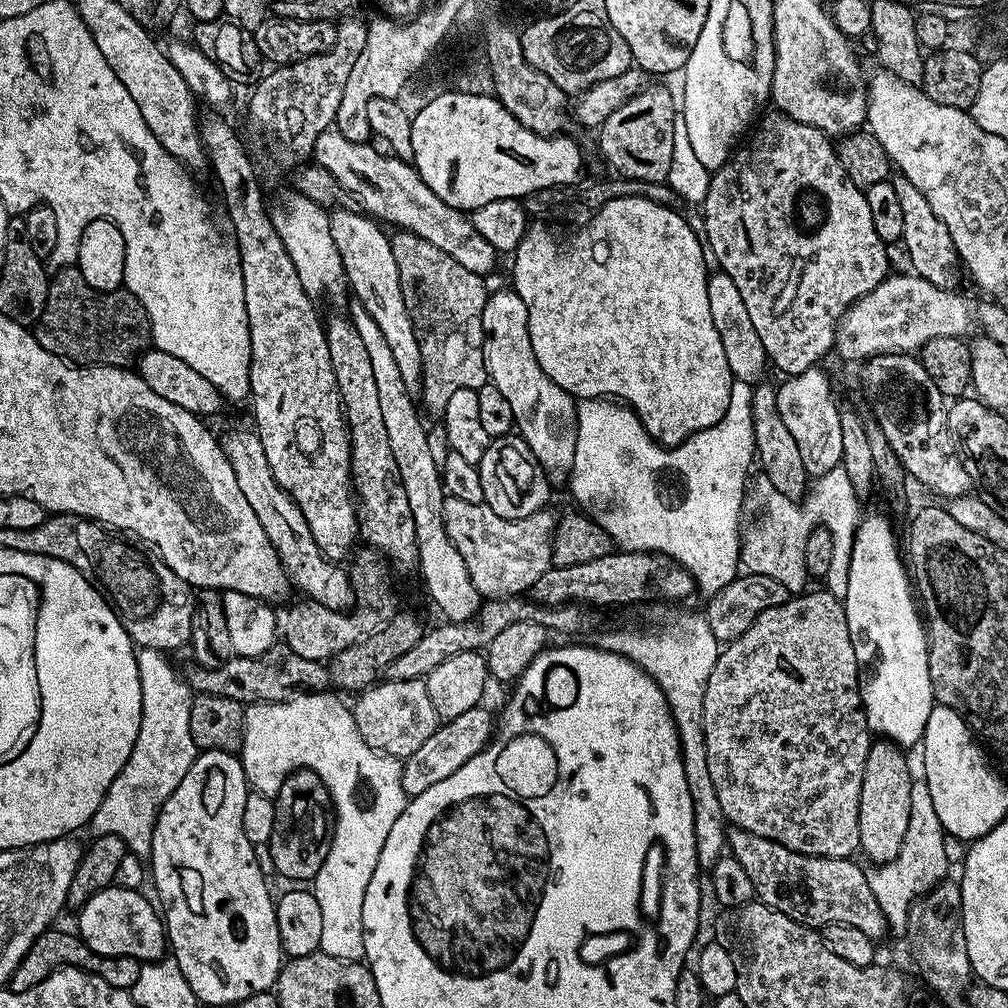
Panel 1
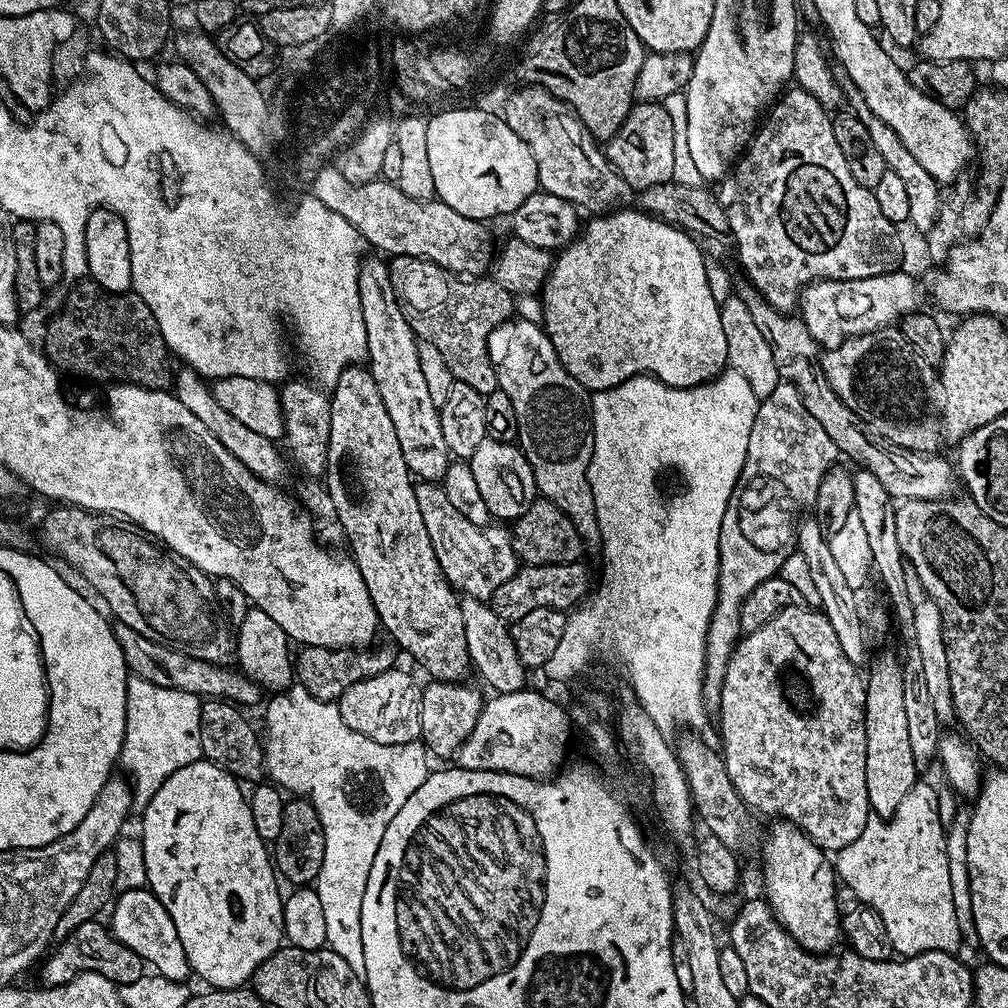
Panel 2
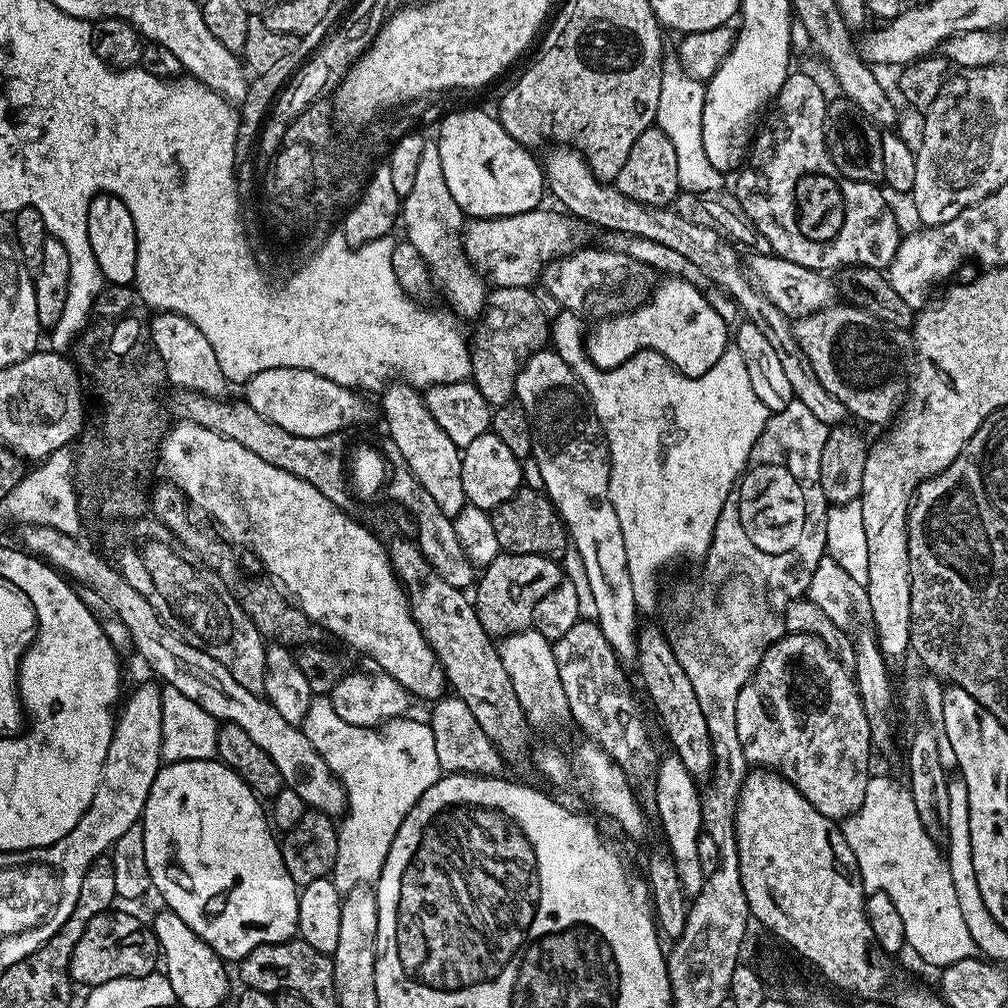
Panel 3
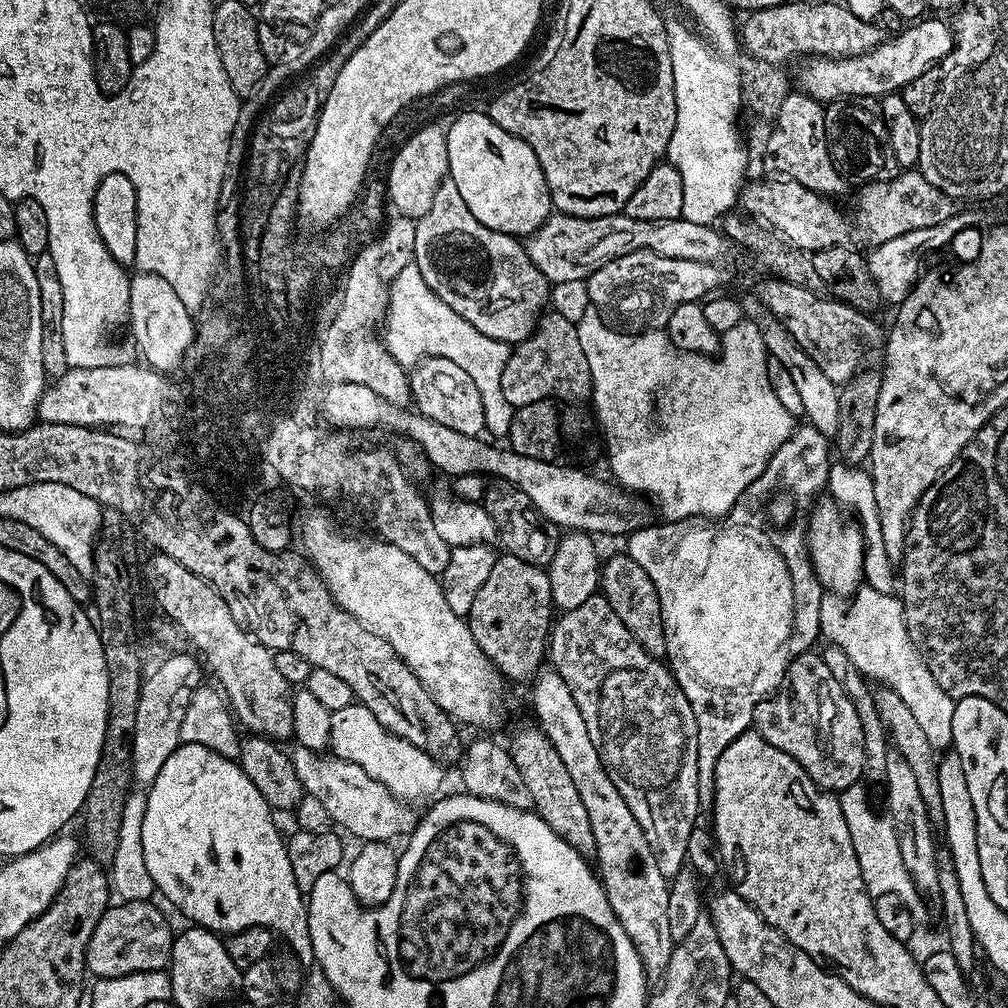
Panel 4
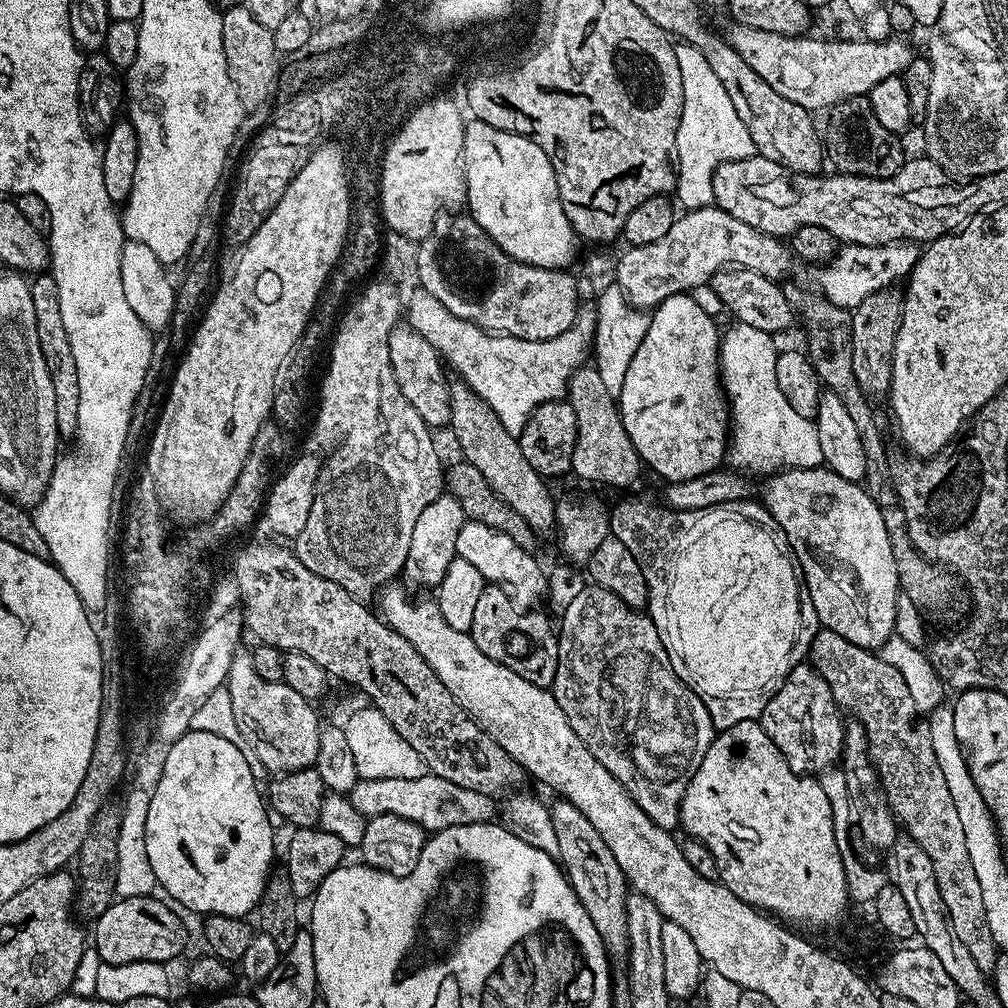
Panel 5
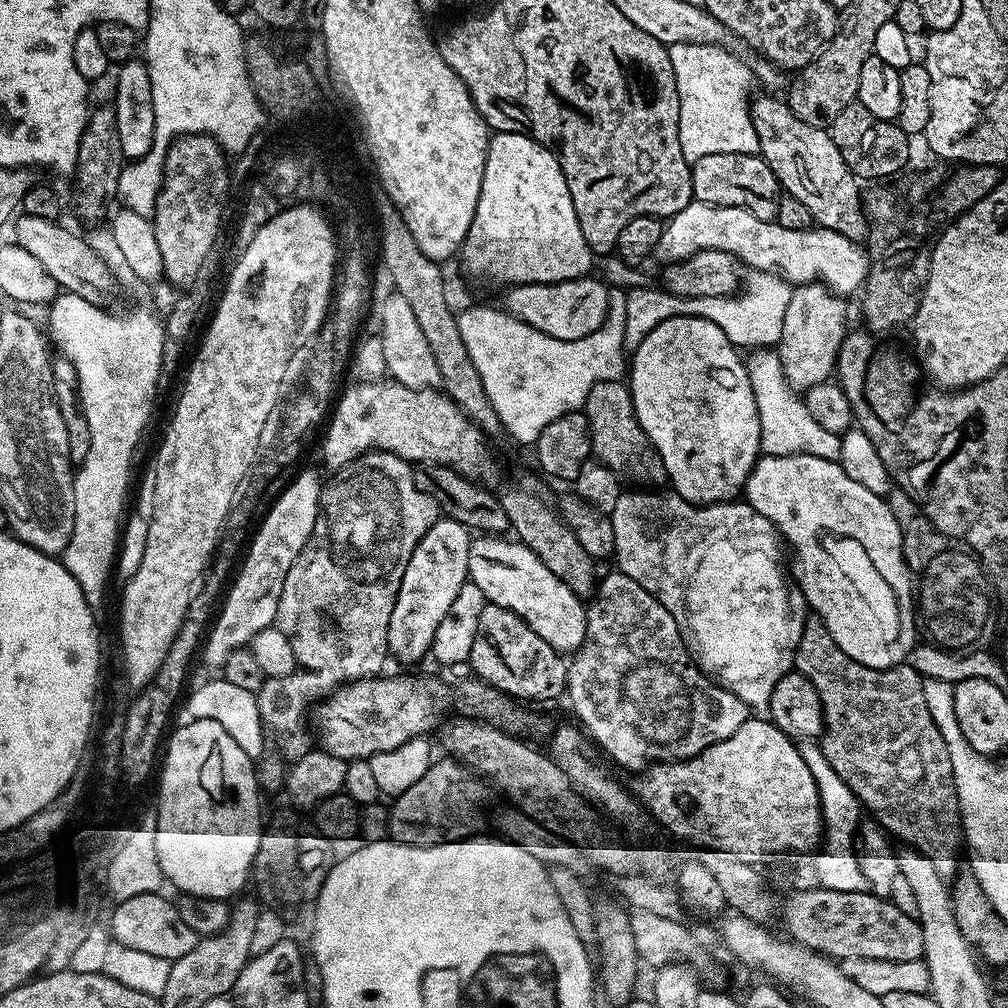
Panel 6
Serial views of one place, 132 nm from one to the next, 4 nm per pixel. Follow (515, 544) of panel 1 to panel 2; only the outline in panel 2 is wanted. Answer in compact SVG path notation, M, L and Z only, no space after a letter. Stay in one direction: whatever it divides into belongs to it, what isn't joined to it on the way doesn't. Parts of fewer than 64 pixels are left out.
M420 482L416 484L416 497L418 498L418 510L422 510L422 522L426 522L426 534L430 534L430 546L434 546L434 554L438 558L438 566L442 566L442 574L447 578L453 588L459 590L465 597L491 601L493 594L502 586L502 582L508 582L514 578L518 567L518 557L512 545L512 534L507 527L474 525L470 518L462 518L454 506L450 506L450 498L444 496L444 489L436 482Z

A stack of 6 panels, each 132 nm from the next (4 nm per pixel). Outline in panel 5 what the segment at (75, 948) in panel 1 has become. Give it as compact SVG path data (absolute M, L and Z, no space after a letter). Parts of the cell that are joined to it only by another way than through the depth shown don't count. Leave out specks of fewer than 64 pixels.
M155 895L113 899L106 914L102 914L95 920L96 941L94 941L94 947L103 963L154 962L155 964L164 964L169 962L168 960L174 959L183 950L184 924L180 921L179 914L181 915L181 913L171 903L163 904L162 901L156 899Z

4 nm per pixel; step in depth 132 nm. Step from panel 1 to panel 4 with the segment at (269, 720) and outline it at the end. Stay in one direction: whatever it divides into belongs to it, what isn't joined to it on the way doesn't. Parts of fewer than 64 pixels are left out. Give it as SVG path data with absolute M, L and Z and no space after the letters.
M353 702L332 713L330 738L330 748L335 755L362 766L362 770L366 770L370 778L386 786L386 790L390 790L390 794L401 802L416 802L412 800L430 795L444 776L440 769L443 768L441 761L435 760L418 746L398 738L393 732L388 732L382 722L378 722L378 718L374 718L374 714L370 714L370 710L366 710L366 706L359 702Z

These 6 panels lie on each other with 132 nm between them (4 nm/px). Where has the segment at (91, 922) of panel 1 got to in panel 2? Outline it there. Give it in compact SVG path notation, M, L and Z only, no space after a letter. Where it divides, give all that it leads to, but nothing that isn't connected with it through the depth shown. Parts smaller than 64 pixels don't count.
M142 887L119 893L111 905L111 912L110 931L118 938L118 942L130 946L130 950L134 950L134 954L141 956L151 967L153 964L156 967L153 969L159 975L171 980L187 981L190 969L186 950L182 950L182 938L178 938L178 930L174 930L174 918L170 918L166 906L158 902L152 891Z

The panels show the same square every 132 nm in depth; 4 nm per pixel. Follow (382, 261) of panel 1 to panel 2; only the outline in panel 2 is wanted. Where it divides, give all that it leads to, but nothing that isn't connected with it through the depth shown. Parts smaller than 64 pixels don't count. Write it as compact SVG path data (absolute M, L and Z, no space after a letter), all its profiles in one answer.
M365 259L361 263L360 305L368 339L366 367L374 382L378 382L378 394L382 394L382 402L386 402L386 414L390 414L390 422L394 422L394 434L398 434L402 458L406 458L406 466L413 477L424 482L443 481L450 453L446 438L442 436L440 409L434 398L430 398L426 374L422 374L418 337L400 309L385 261Z

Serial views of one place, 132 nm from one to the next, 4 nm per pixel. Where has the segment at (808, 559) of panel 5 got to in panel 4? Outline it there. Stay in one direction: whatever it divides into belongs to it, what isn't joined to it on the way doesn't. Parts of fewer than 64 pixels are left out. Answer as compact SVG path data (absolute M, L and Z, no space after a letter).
M824 498L811 509L808 522L808 556L820 580L821 589L845 598L861 587L864 577L865 543L861 527L844 520L841 506L831 498Z

